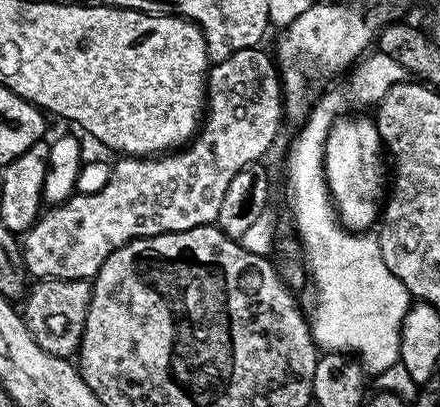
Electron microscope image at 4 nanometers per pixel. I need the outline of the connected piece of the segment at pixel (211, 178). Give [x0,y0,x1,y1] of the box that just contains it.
[21,47,285,281]

